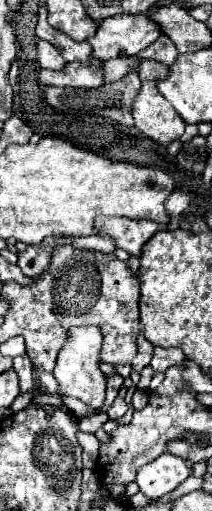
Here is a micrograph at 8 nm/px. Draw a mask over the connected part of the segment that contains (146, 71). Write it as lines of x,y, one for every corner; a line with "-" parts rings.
143,59
141,65
139,65
139,79
141,79
141,91
135,99
135,109
133,109
133,117
135,117
135,127
149,139
157,141
159,145
167,147
169,143
177,141
183,131
185,131
185,123
179,119
179,115
173,111
173,107
169,105
169,101
157,91
157,83
161,79
165,79
167,75
167,67
157,63
157,61
149,61
149,59

